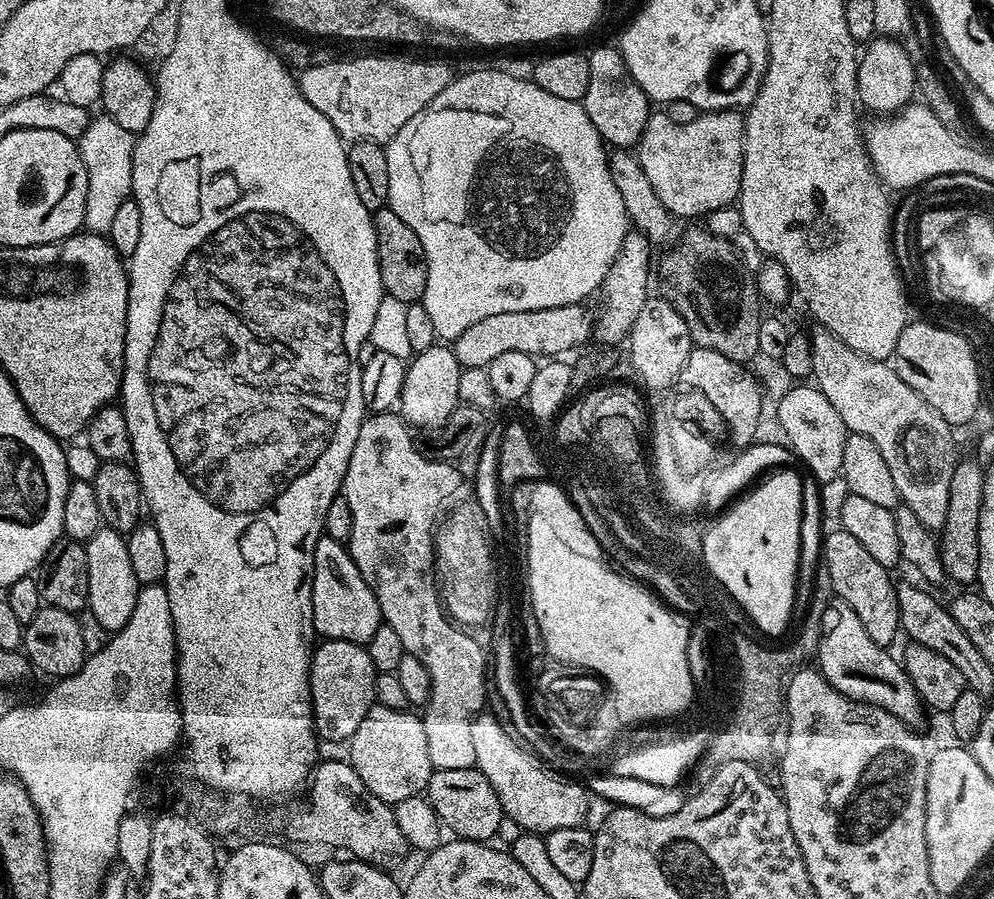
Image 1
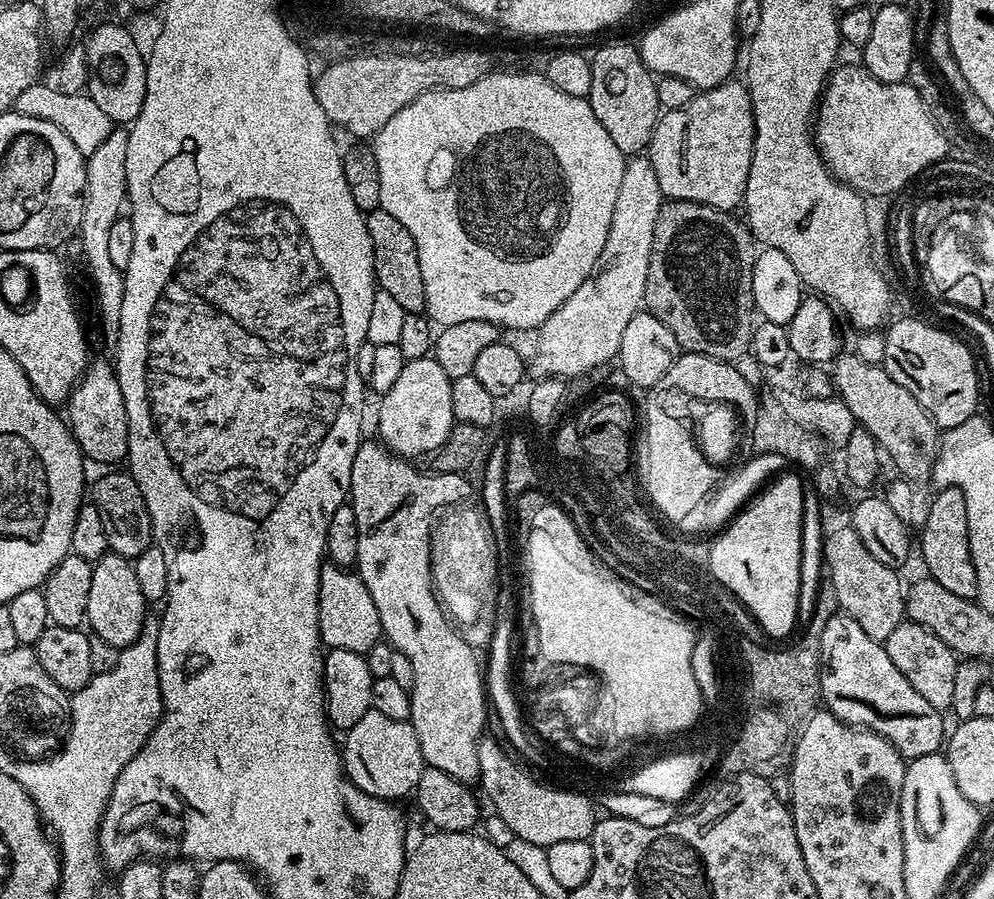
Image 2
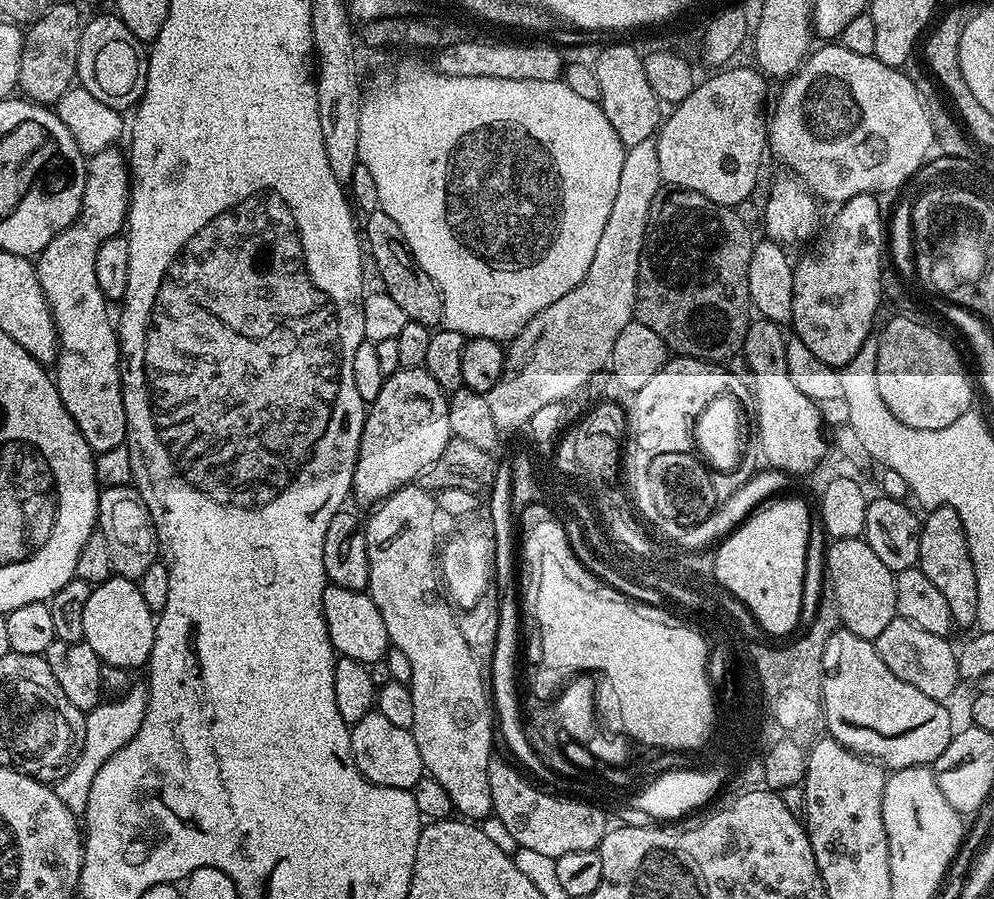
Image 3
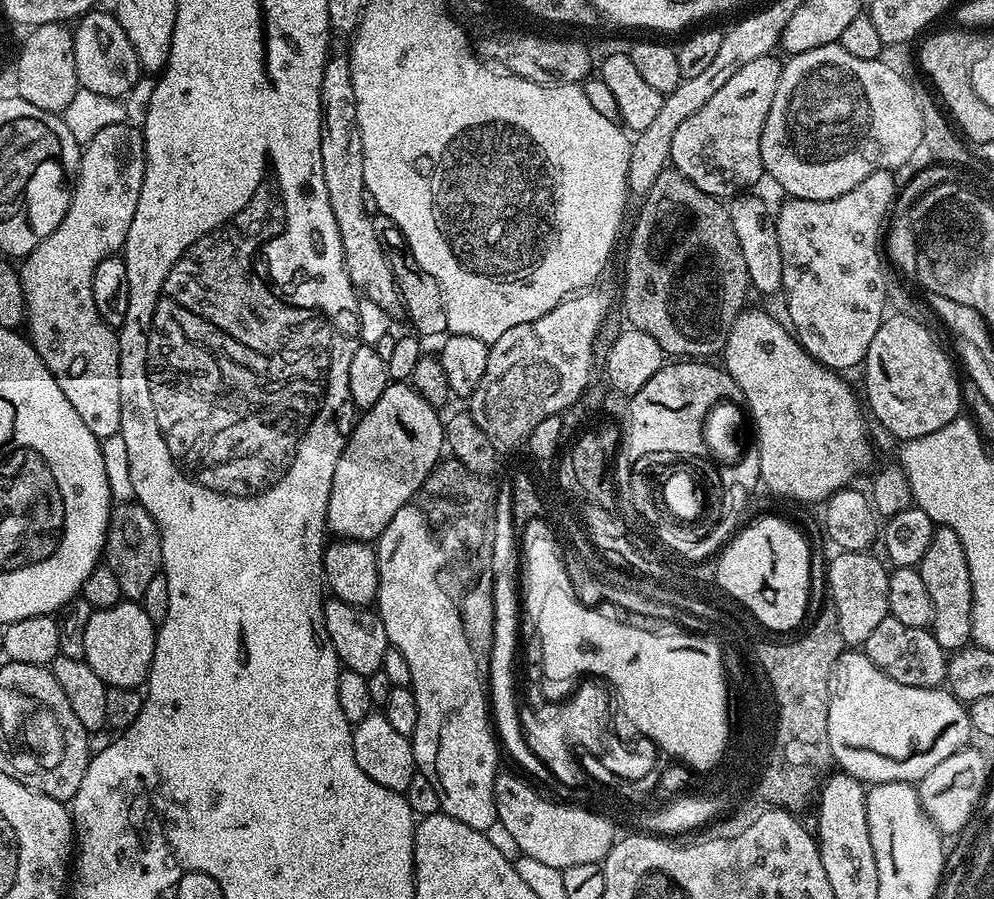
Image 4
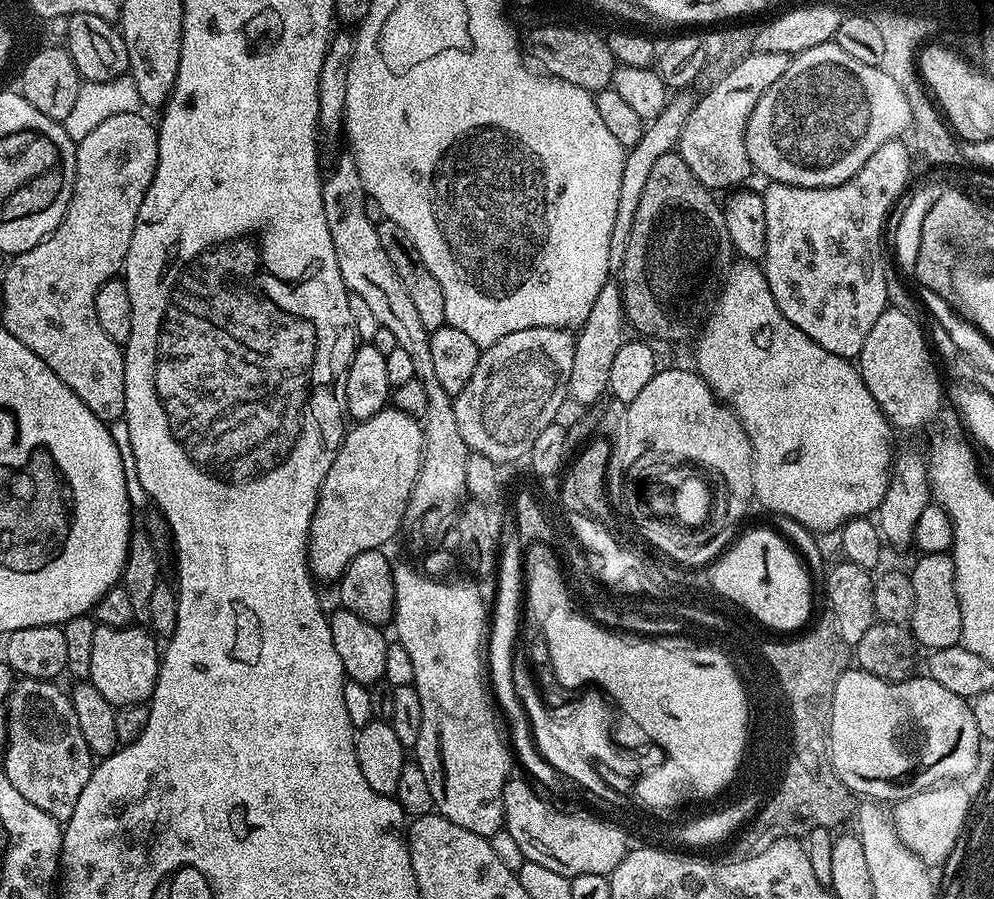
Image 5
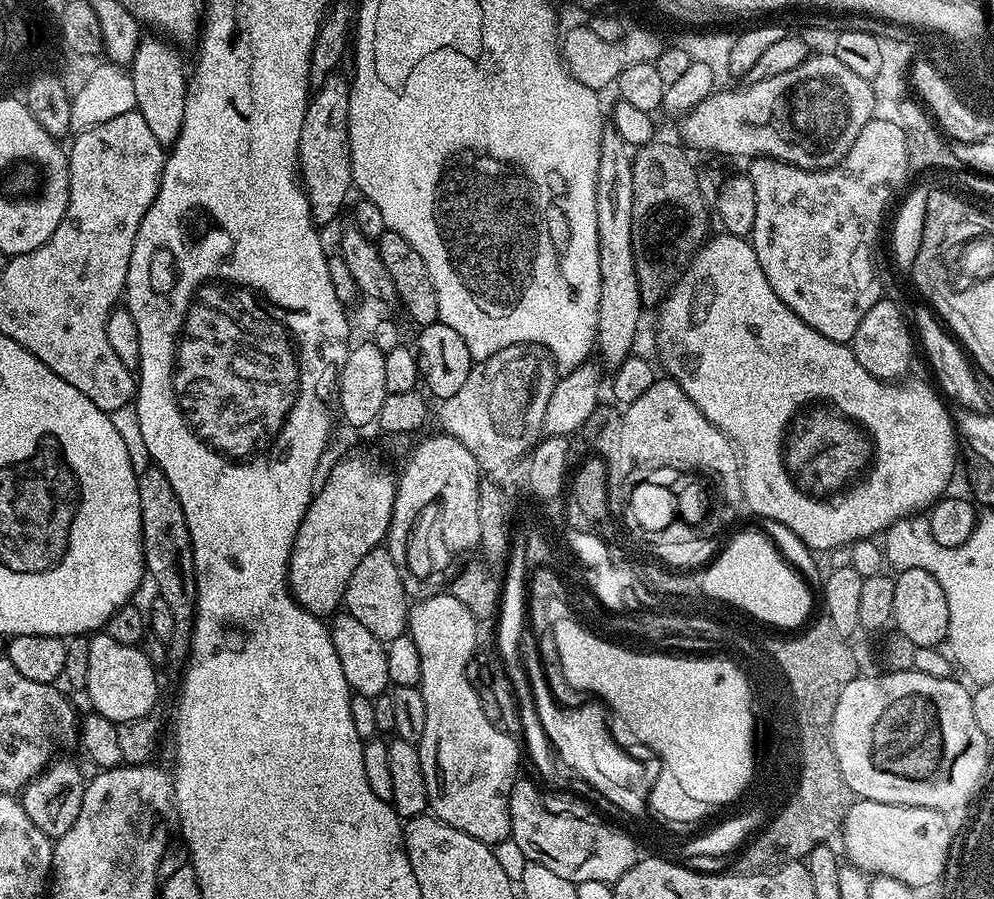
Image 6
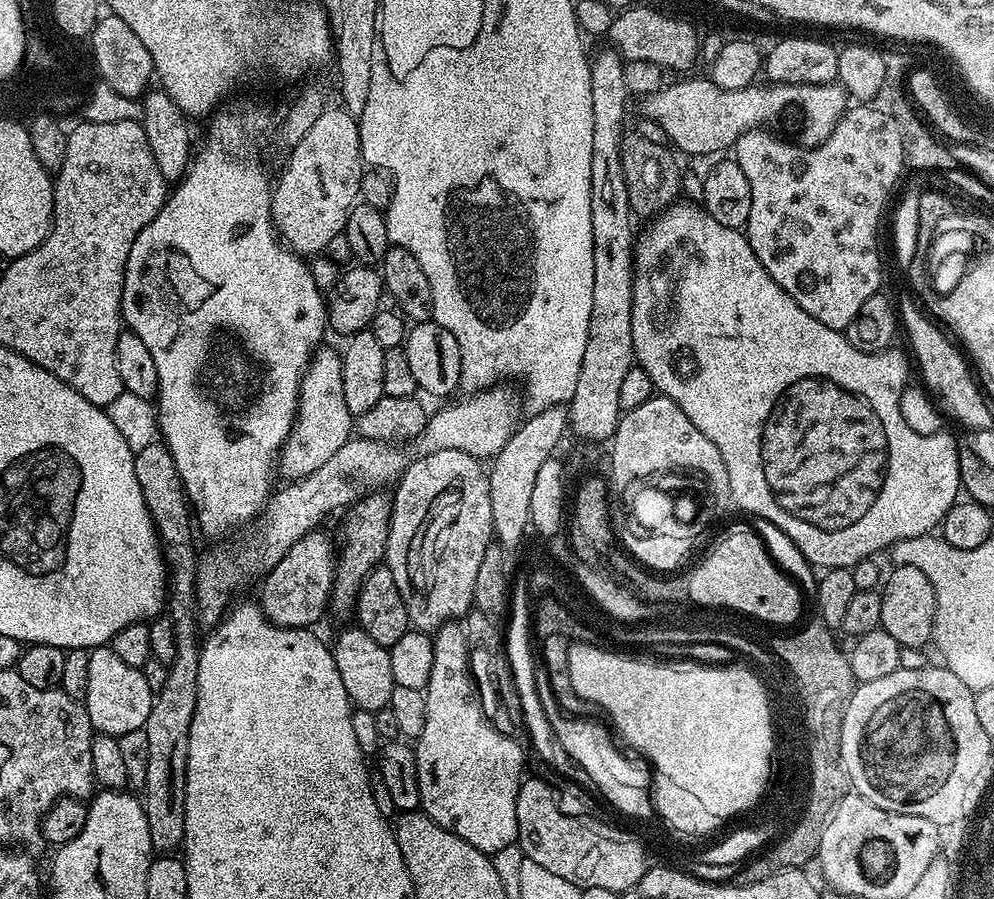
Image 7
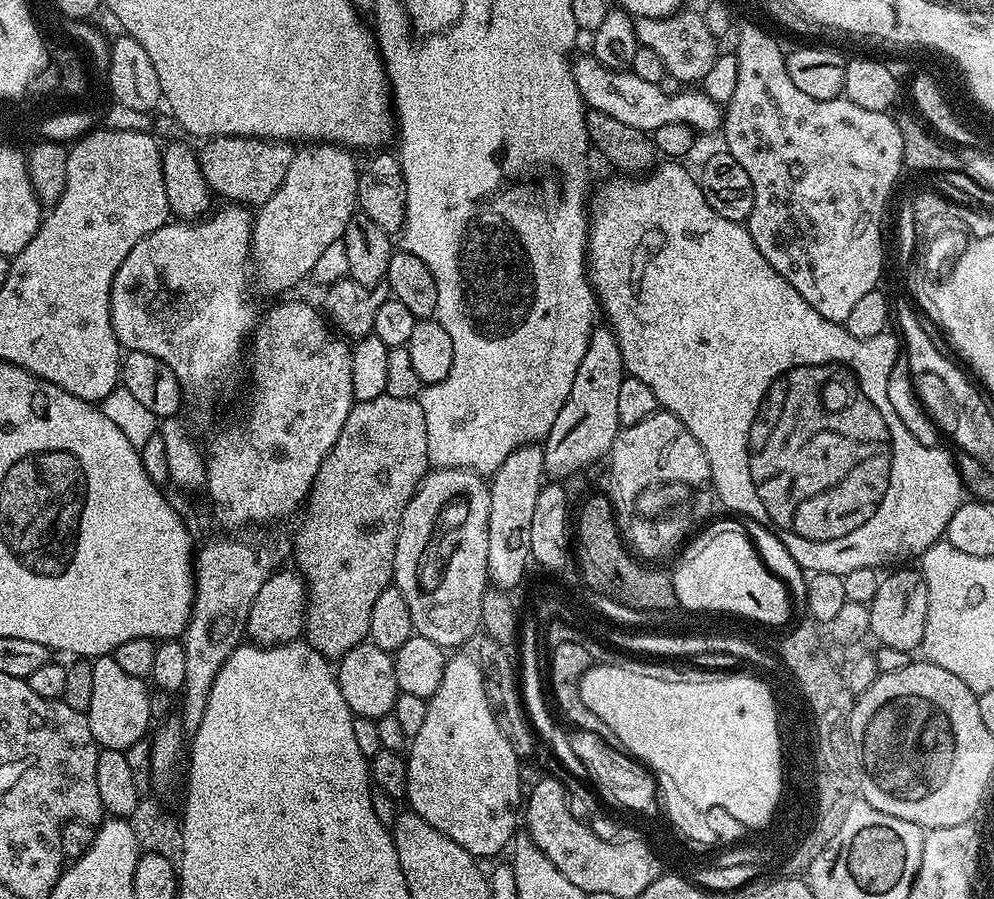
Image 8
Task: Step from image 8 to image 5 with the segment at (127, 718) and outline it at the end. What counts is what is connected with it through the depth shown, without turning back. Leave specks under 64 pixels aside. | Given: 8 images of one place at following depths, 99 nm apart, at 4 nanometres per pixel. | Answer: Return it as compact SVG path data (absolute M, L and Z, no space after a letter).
M97 627L90 658L88 680L114 706L144 704L152 699L152 691L160 669L161 649L157 637L147 627Z

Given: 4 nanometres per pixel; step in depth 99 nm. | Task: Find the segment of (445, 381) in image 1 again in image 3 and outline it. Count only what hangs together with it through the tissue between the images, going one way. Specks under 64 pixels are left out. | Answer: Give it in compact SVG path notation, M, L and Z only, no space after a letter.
M400 368L393 376L387 377L378 394L378 398L371 401L364 417L364 429L360 439L360 454L356 458L356 469L352 479L351 495L356 496L360 504L375 505L394 494L400 488L413 483L446 450L448 441L453 439L450 430L450 414L448 413L448 396L440 389L438 382L430 378L430 374L423 368Z

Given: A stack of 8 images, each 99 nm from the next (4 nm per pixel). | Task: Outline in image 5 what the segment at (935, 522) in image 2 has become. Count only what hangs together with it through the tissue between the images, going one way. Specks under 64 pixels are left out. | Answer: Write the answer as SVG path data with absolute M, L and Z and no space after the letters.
M930 552L919 557L913 568L910 568L912 586L914 588L914 604L910 617L910 631L916 644L921 649L945 648L960 643L960 631L962 630L962 610L956 593L956 575L954 574L954 562L948 552Z

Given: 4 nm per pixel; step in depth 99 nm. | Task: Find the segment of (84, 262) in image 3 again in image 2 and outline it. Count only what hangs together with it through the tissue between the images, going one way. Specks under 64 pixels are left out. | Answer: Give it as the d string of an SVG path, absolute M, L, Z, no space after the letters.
M93 359L84 369L80 383L73 388L66 401L66 423L72 437L76 439L76 445L85 456L94 458L94 462L106 462L109 466L116 466L119 462L127 461L128 458L128 419L126 418L126 402L122 398L122 386L116 377L116 369L111 363L104 360Z

